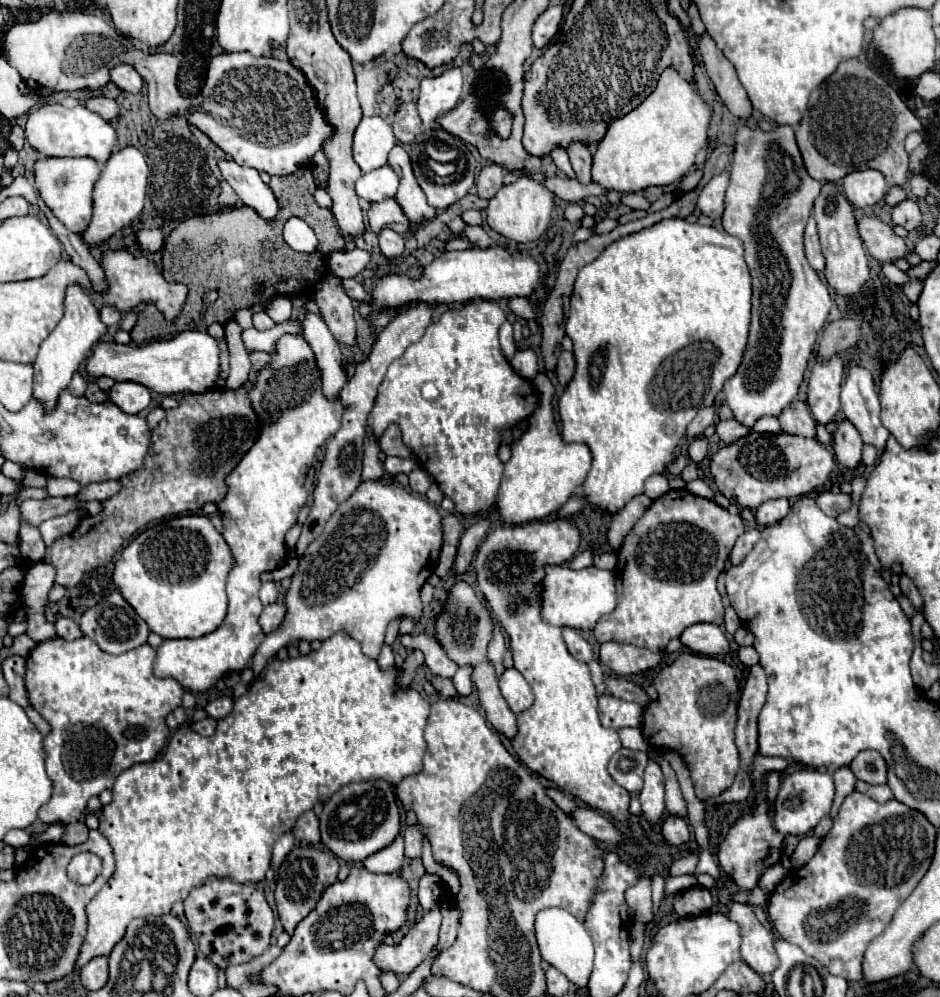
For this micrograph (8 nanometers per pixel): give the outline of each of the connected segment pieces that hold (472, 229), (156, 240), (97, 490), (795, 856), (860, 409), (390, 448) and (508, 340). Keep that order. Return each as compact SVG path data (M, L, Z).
M466 225L462 235L468 237L468 241L472 241L472 245L476 245L476 247L490 247L492 245L492 237L478 225Z
M140 229L140 231L136 231L134 241L136 241L136 245L138 245L144 253L156 255L156 253L162 251L164 235L162 235L160 229Z
M118 481L84 485L84 487L80 487L80 493L76 495L76 499L78 501L104 501L104 499L110 499L112 495L116 495L120 491L120 487L122 485Z
M814 835L802 837L800 843L798 843L798 847L796 847L796 851L792 853L792 865L794 865L794 869L806 865L816 855L818 845L820 845L820 839L818 837L814 837Z
M856 361L848 363L848 373L840 393L842 415L852 421L866 445L876 447L884 453L884 445L890 437L888 429L880 421L880 399L874 389L874 379L868 369L860 367Z
M390 425L390 427L386 429L386 433L380 437L380 449L382 449L386 455L416 459L414 453L404 445L404 441L402 441L402 437L400 437L400 427L398 427L398 425Z
M504 321L500 327L500 347L506 359L512 359L512 355L516 353L514 349L513 325L510 322Z

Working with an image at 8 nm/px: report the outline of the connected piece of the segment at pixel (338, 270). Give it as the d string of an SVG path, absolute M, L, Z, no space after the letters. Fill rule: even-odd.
M352 249L352 251L336 251L328 255L328 273L336 275L340 279L356 277L368 263L370 253L362 249Z

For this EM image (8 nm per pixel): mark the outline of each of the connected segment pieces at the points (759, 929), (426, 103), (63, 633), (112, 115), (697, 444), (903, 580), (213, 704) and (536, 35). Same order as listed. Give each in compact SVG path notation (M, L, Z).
M734 903L730 907L730 919L740 925L742 959L758 975L770 975L778 965L778 959L774 953L774 939L772 939L770 931L754 917L754 913L748 905Z
M450 67L438 77L424 77L418 97L418 113L426 129L436 127L436 117L454 109L462 95L460 67Z
M58 617L56 623L54 623L54 627L56 627L56 633L58 633L62 639L78 639L78 637L82 635L80 627L78 627L76 621L70 619L70 617Z
M94 97L86 101L86 107L92 109L94 113L100 113L100 117L104 117L104 121L116 125L118 117L120 117L120 109L116 105L114 99L102 99L102 97Z
M700 437L700 439L690 441L688 453L690 453L690 459L692 459L694 463L702 463L702 461L706 459L706 439Z
M900 573L900 587L902 587L904 595L912 601L912 605L914 605L916 609L922 609L922 597L920 597L920 593L918 593L914 581L912 581L906 573Z
M222 697L222 699L210 701L210 703L206 705L206 713L208 713L212 719L226 717L230 711L232 711L232 699L230 699L230 697Z
M550 7L546 9L534 23L532 29L532 39L534 39L534 47L542 49L558 31L562 21L562 7Z

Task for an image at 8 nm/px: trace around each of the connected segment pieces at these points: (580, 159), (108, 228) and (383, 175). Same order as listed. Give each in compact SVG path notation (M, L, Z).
M572 141L572 143L568 143L566 151L568 151L568 157L570 157L570 163L574 167L576 177L582 183L590 183L592 181L590 179L590 167L592 167L592 153L590 153L590 149L584 143L580 143L580 141Z
M124 147L124 149L112 153L112 157L104 165L104 169L94 185L92 221L90 221L88 229L82 233L82 241L86 245L106 243L114 233L118 233L124 225L130 225L132 219L136 219L142 213L146 179L148 179L148 167L146 167L144 155L138 149Z
M388 165L374 169L370 173L364 173L356 183L358 197L370 203L390 199L396 195L396 191L398 191L398 175Z

